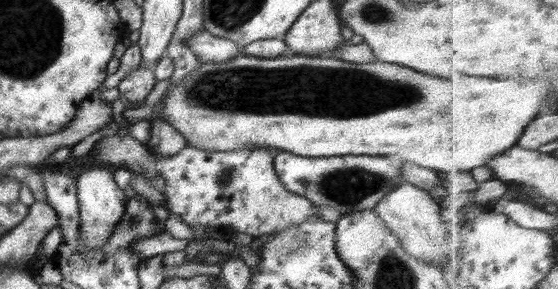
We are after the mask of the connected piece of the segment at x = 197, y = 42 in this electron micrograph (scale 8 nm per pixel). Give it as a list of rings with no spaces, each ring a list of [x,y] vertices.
[[[206,29],[196,32],[186,40],[190,51],[203,63],[222,62],[236,58],[240,54],[240,45],[230,39],[210,34]]]

